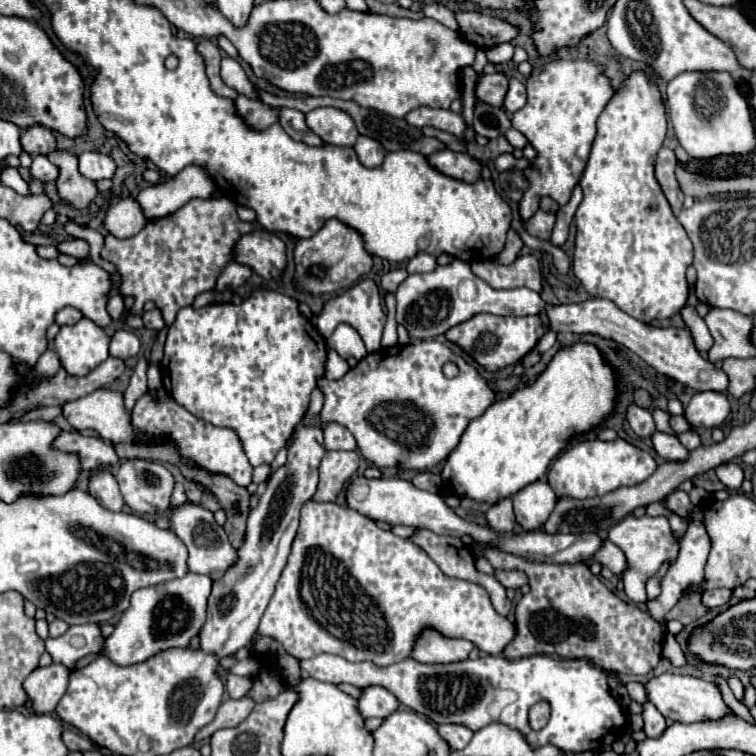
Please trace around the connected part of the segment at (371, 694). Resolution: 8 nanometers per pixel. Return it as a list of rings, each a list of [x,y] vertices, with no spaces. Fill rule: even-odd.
[[[370,685],[360,689],[360,697],[358,697],[358,711],[360,715],[366,717],[388,717],[392,711],[396,711],[398,701],[396,697],[378,685]]]

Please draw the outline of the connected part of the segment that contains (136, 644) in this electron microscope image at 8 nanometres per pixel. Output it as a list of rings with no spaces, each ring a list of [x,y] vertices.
[[[188,573],[182,579],[164,581],[160,585],[138,589],[132,595],[130,607],[124,611],[114,633],[104,641],[102,655],[118,665],[140,663],[154,653],[170,647],[188,647],[206,621],[206,599],[212,589],[212,579],[206,575]]]

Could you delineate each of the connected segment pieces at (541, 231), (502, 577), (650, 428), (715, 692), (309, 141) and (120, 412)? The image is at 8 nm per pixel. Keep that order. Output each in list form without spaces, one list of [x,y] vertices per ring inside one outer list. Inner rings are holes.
[[[538,209],[536,215],[526,223],[526,231],[528,231],[530,235],[534,235],[534,237],[550,239],[554,223],[556,223],[556,213],[550,213],[550,211],[542,211],[542,209]]]
[[[494,571],[494,577],[496,577],[504,587],[512,587],[512,589],[518,589],[518,587],[522,587],[524,583],[528,583],[526,573],[520,573],[520,571]]]
[[[632,405],[628,409],[628,423],[630,423],[630,427],[634,429],[634,433],[638,437],[652,437],[656,433],[656,425],[654,425],[652,413],[642,409],[642,407]]]
[[[664,673],[660,677],[652,677],[646,685],[646,693],[648,699],[656,705],[656,709],[672,719],[672,721],[680,721],[680,723],[700,723],[706,719],[722,719],[726,715],[732,715],[734,711],[724,703],[720,689],[704,679],[698,677],[690,677],[690,675],[670,675]]]
[[[274,107],[274,111],[278,111],[278,121],[280,121],[282,129],[294,141],[302,141],[306,145],[324,145],[324,141],[306,127],[302,111],[294,111],[294,109],[288,109],[288,107]]]
[[[98,389],[90,395],[84,395],[82,399],[76,399],[74,403],[64,403],[62,405],[62,417],[66,417],[66,421],[82,431],[82,429],[94,429],[102,439],[108,439],[112,443],[148,443],[150,437],[138,435],[134,433],[132,425],[130,425],[130,415],[124,409],[124,397],[120,391],[106,391],[106,389]]]

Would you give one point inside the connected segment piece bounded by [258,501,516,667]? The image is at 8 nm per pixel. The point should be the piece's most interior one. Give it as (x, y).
(349, 588)

